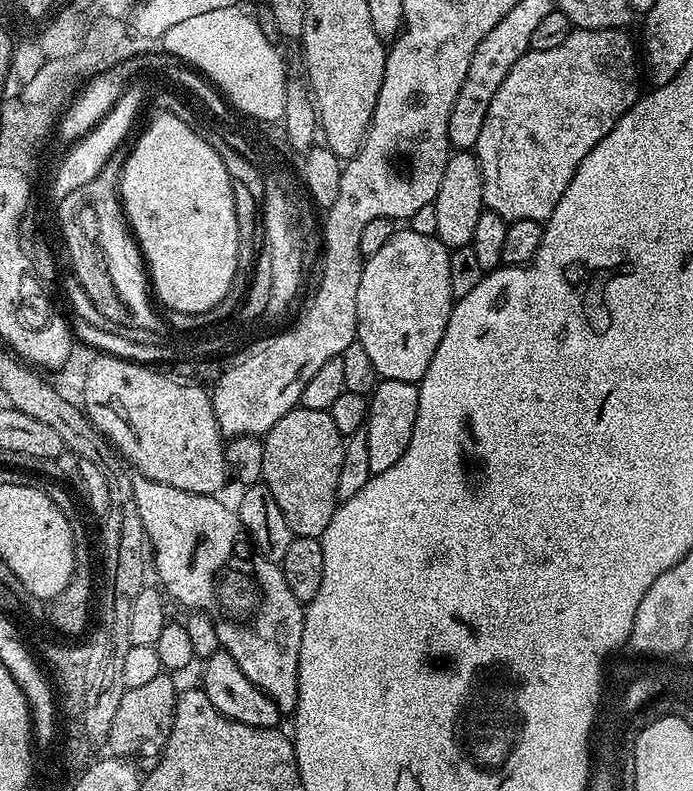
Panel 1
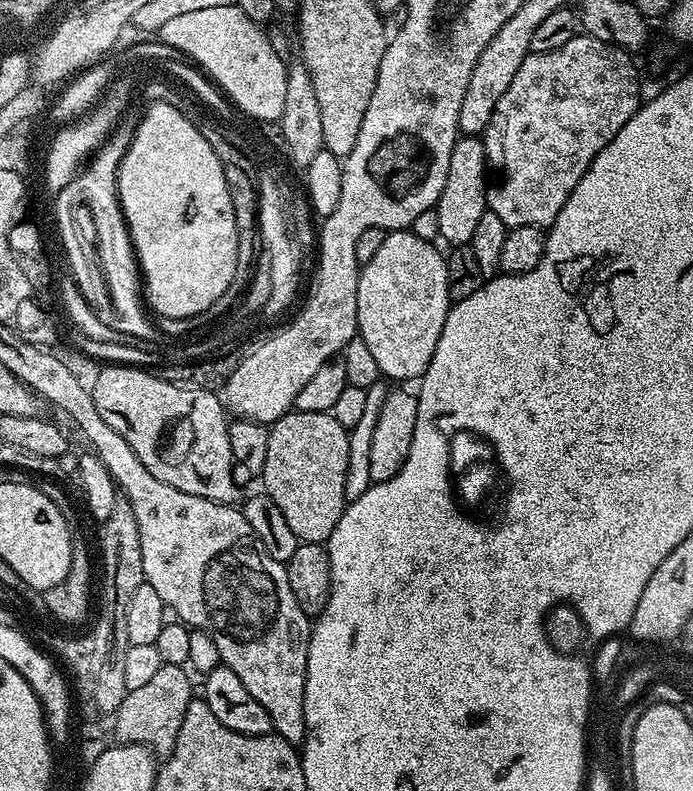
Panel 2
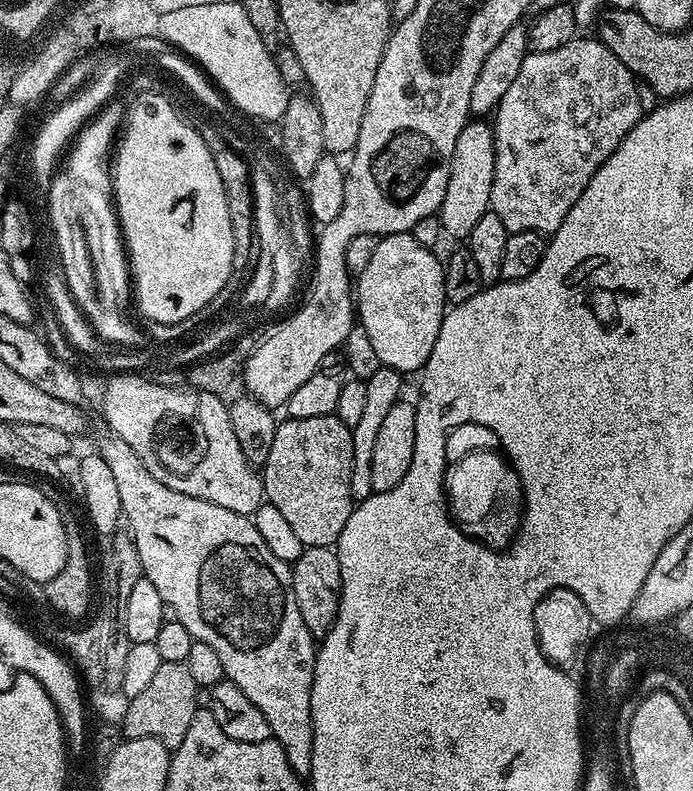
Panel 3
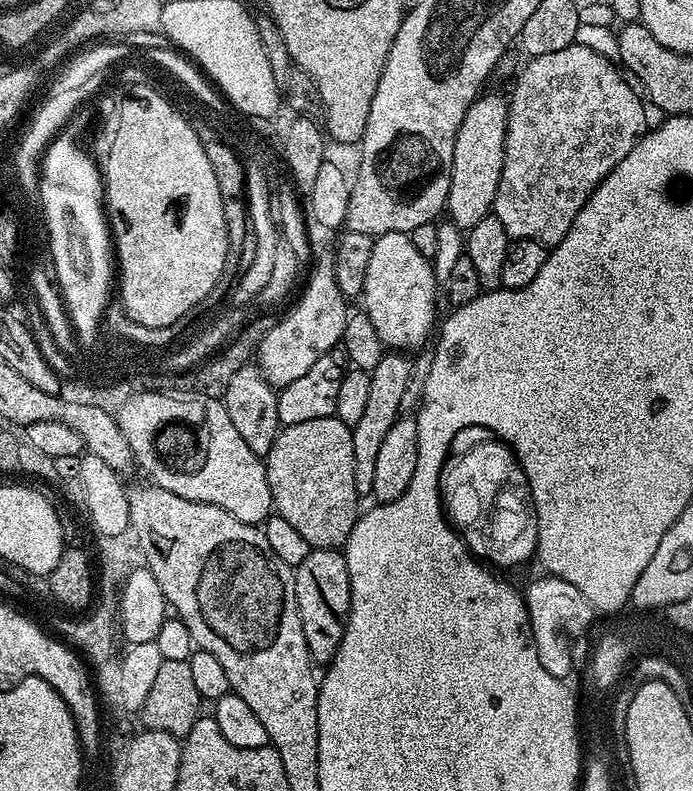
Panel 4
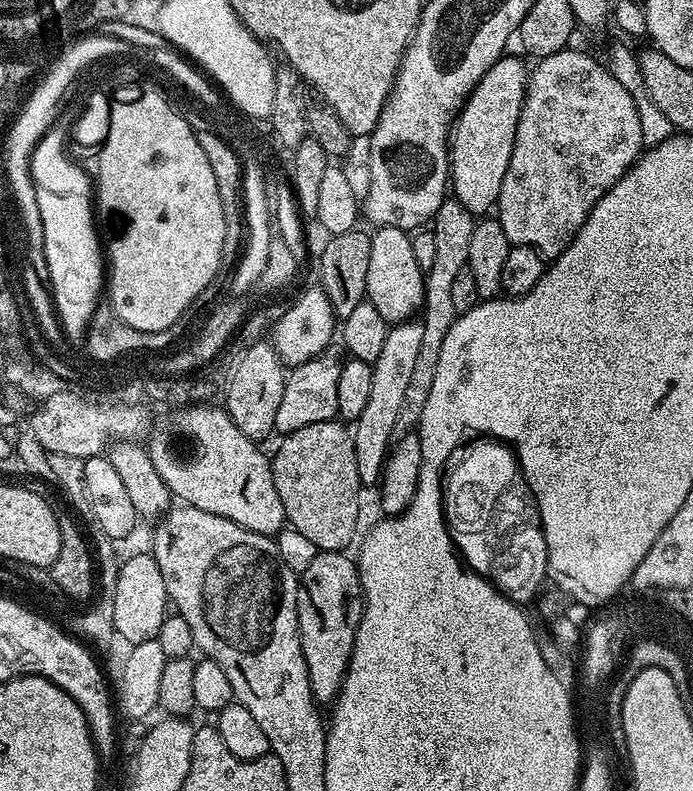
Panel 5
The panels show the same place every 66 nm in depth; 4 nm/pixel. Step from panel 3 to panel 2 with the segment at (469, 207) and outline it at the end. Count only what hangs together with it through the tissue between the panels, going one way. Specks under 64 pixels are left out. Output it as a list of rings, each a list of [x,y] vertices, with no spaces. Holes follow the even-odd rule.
[[[461,135],[456,141],[454,150],[450,150],[450,174],[446,174],[446,186],[442,186],[442,194],[435,206],[438,214],[439,239],[445,240],[448,246],[468,246],[474,238],[474,230],[482,214],[488,211],[488,159],[484,149],[484,141],[478,136]]]

